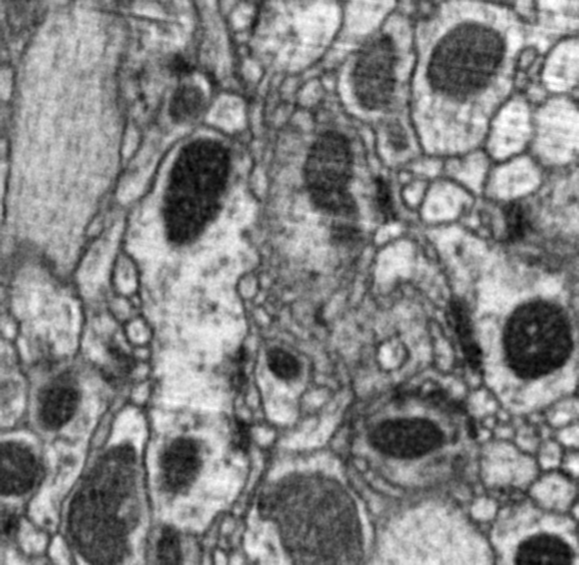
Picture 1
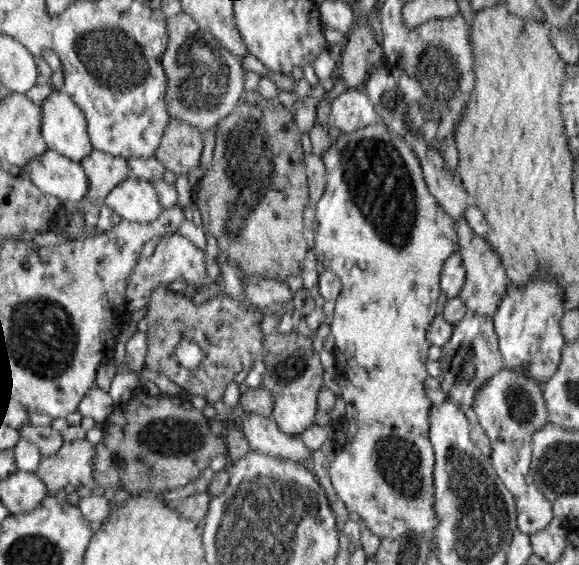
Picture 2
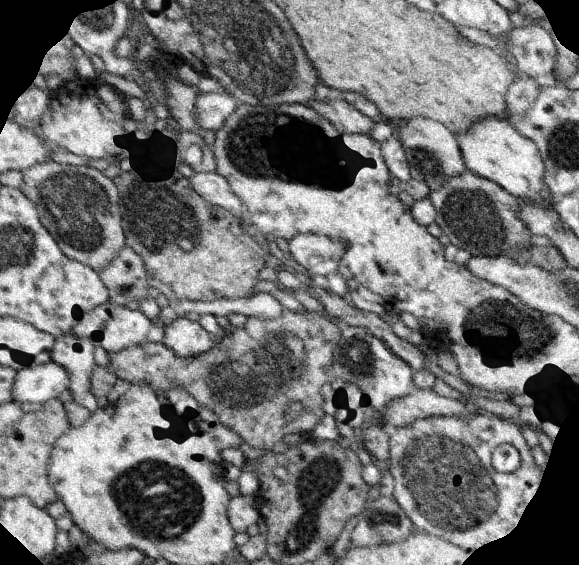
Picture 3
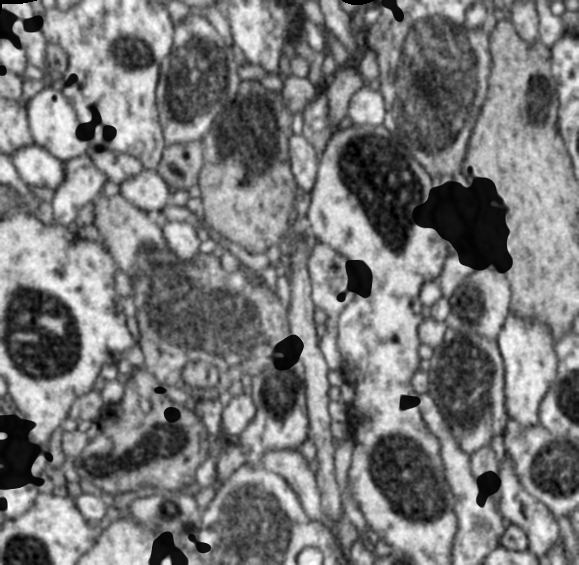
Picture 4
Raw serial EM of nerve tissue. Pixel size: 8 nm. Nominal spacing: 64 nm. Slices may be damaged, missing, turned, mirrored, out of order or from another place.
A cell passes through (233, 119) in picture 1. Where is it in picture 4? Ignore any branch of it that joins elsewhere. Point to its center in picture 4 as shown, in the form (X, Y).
(368, 108)

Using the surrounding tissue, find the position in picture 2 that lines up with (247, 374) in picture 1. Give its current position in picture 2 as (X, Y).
(331, 374)

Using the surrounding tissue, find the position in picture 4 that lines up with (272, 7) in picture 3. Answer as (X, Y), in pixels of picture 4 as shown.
(478, 81)

